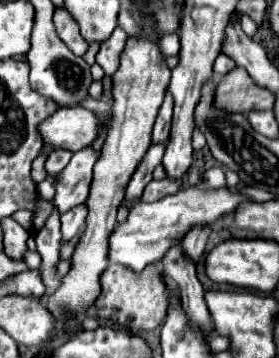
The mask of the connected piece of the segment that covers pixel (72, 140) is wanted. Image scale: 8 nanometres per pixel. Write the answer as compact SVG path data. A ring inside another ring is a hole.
M61 107L59 111L55 111L55 115L49 115L45 123L39 123L39 135L43 135L43 143L51 147L63 147L71 153L91 145L97 137L97 129L97 115L83 107Z

